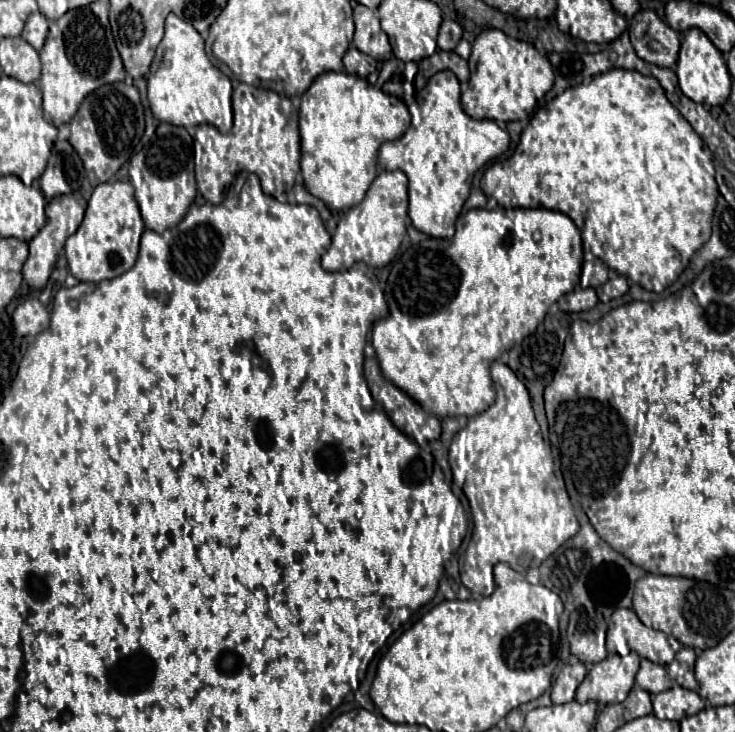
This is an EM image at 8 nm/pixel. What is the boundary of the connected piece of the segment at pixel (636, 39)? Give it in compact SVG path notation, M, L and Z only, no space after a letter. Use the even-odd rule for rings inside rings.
M638 11L632 17L630 41L636 49L636 55L648 63L672 67L678 61L680 33L670 29L654 11Z

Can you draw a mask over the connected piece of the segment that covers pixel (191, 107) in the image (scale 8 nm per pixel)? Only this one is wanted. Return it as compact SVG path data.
M174 13L166 17L166 33L156 48L151 66L152 72L148 77L148 103L158 121L182 127L210 123L220 133L228 133L232 129L230 79L210 63L210 59L206 57L204 39L188 21L176 17Z

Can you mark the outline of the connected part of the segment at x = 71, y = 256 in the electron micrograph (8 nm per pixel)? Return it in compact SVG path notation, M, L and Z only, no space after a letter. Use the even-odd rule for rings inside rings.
M112 181L96 185L84 213L84 221L78 231L68 237L64 251L68 259L70 273L78 281L98 283L104 279L114 279L126 273L136 257L138 245L144 232L144 221L140 217L138 203L134 199L134 187L128 181Z

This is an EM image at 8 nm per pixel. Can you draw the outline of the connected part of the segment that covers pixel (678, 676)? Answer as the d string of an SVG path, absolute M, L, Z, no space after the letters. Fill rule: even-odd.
M682 647L676 653L673 662L668 666L668 674L678 685L696 691L698 683L694 679L694 663L696 663L694 649L692 647Z

